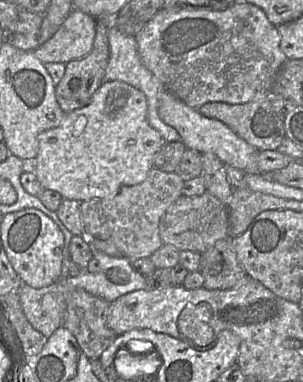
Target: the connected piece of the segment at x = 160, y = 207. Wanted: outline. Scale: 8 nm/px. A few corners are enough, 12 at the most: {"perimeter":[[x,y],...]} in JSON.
{"perimeter":[[152,168],[112,199],[80,202],[85,235],[128,260],[163,246],[159,223],[182,196],[176,172]]}

